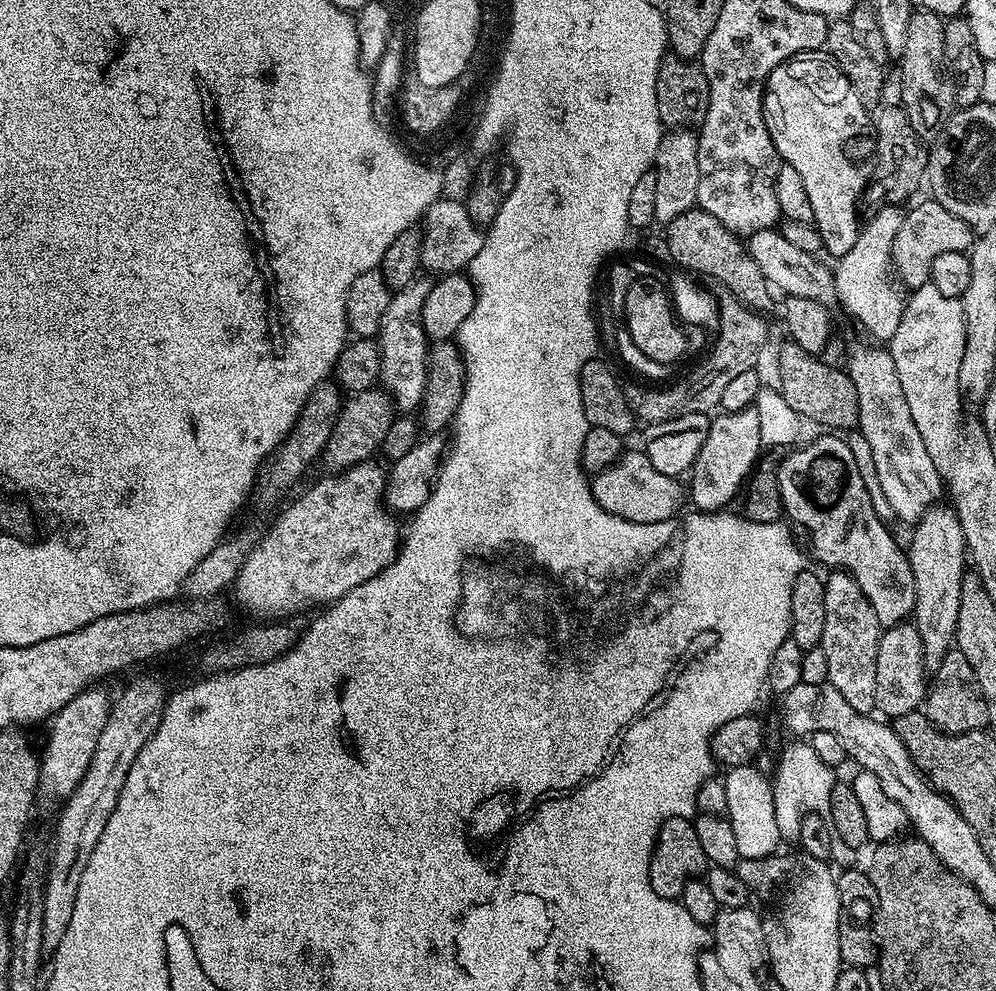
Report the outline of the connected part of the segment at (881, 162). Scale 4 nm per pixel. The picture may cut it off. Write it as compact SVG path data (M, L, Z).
M887 106L879 109L878 115L875 117L874 128L876 124L876 165L873 166L872 172L870 168L870 179L867 181L864 195L862 197L863 203L869 204L869 209L877 210L885 206L900 206L903 205L903 200L911 201L912 195L916 192L916 187L919 184L923 185L926 180L926 173L928 171L928 154L929 149L923 148L921 137L916 135L914 126L910 122L908 113L904 111L903 107L896 106L896 108L887 108Z

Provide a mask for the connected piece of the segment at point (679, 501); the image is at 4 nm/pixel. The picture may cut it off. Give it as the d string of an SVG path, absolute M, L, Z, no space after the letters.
M643 450L621 452L616 464L595 473L590 483L594 498L598 506L602 506L602 510L635 524L653 524L673 519L679 513L676 511L686 504L685 485L683 488L677 477L667 476L661 474L659 470L654 470L654 465Z

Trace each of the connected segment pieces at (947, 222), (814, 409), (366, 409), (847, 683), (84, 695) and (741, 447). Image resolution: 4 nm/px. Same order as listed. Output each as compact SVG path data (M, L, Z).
M925 198L921 204L915 204L911 205L912 209L904 212L902 230L898 230L898 238L894 238L892 251L895 275L899 277L902 284L904 279L903 287L908 290L915 290L929 283L930 266L934 266L934 258L938 258L938 254L968 252L974 243L972 228L966 226L962 218L954 218L954 214L946 210L946 206L931 198Z
M791 342L780 344L781 357L779 359L779 373L781 375L781 386L779 392L790 404L792 410L796 411L805 421L813 420L816 424L825 424L828 430L852 430L859 425L858 418L858 390L854 390L854 382L848 376L843 367L835 368L832 364L820 360L819 355L802 350L802 346Z
M373 386L367 388L364 392L357 392L349 395L345 399L344 405L340 407L340 414L334 422L334 428L330 434L330 438L324 446L322 453L322 464L328 467L329 473L335 474L344 472L348 468L352 468L355 464L362 464L371 461L373 457L381 451L381 444L386 438L387 431L394 419L394 405L387 395L379 387Z
M832 570L824 580L826 594L826 626L822 626L820 648L830 665L828 682L855 710L871 713L876 706L876 659L881 627L878 614L870 606L866 594L854 582L851 574L843 570Z
M93 686L79 692L51 719L50 736L44 752L42 750L39 782L36 787L41 801L59 805L67 800L87 772L112 705L111 696L99 688Z
M755 406L737 412L724 412L708 426L706 442L698 450L698 458L692 464L692 488L690 484L690 504L698 512L715 514L729 507L732 499L741 495L746 481L762 455L759 438L759 416Z

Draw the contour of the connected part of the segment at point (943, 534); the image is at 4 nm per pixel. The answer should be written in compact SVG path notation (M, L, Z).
M933 506L924 513L921 520L916 521L911 529L912 541L906 544L908 561L914 570L914 582L916 583L916 610L914 623L918 634L922 638L924 647L925 669L935 670L942 662L944 655L953 647L956 635L956 623L958 622L958 606L962 600L962 578L966 571L966 545L960 520L956 517L956 509L952 506L940 508Z

